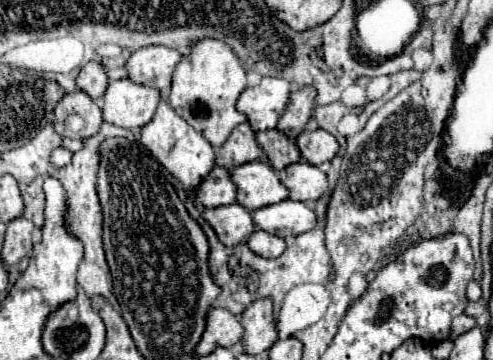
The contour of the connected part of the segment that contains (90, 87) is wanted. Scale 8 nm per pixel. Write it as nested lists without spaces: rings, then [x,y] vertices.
[[[89,61],[89,63],[79,71],[77,87],[79,87],[81,91],[85,91],[89,97],[93,97],[93,99],[103,97],[107,85],[109,85],[109,83],[107,83],[105,67],[103,67],[99,61]]]

